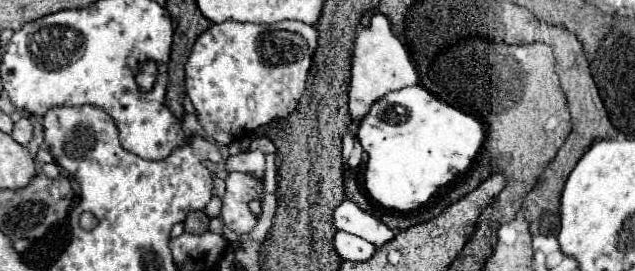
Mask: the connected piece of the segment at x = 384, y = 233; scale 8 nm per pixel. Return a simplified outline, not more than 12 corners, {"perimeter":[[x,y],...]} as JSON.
{"perimeter":[[351,200],[335,208],[337,230],[383,246],[391,228],[363,212]]}

